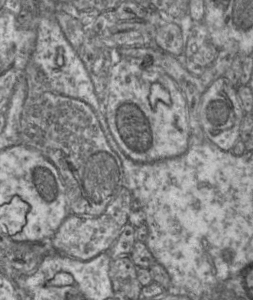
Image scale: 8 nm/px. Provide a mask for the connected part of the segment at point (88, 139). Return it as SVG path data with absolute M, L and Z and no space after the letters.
M31 60L24 74L27 96L19 126L20 144L40 151L57 167L72 214L99 217L124 187L119 156L110 147L90 105L50 91L44 72Z

